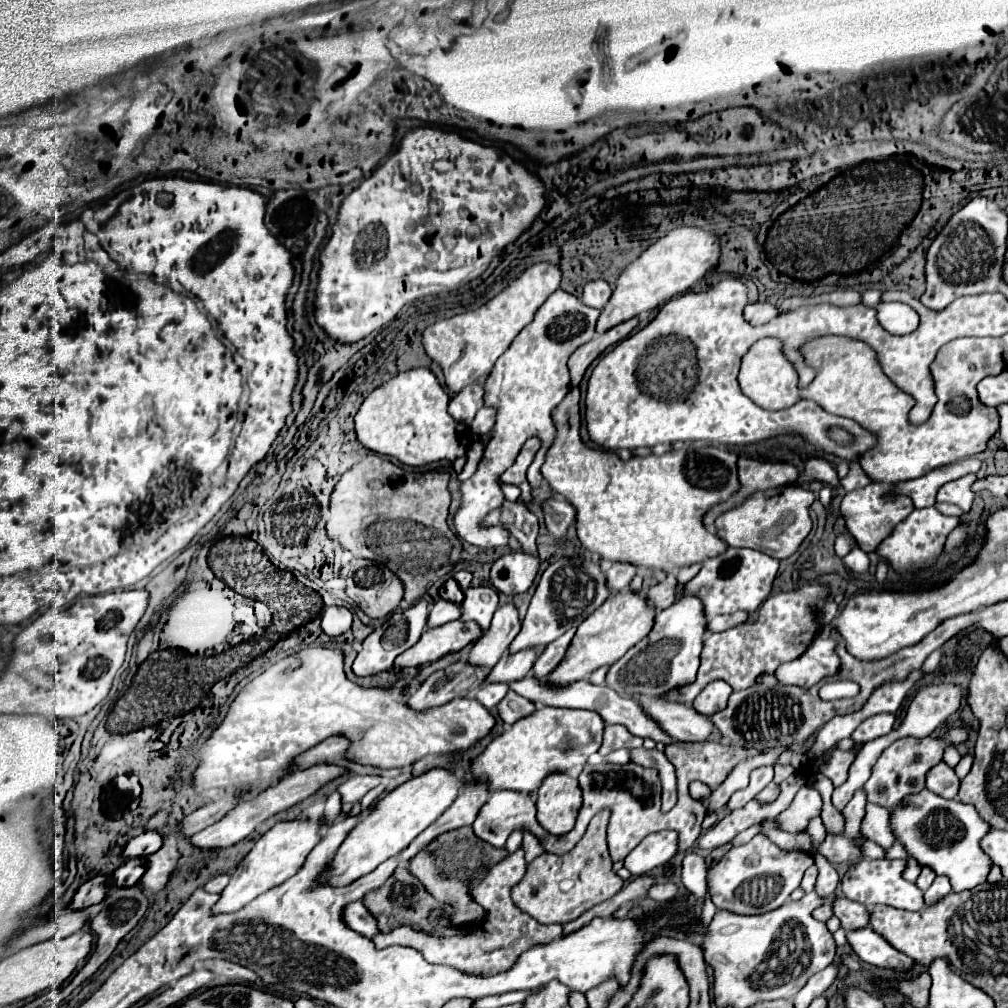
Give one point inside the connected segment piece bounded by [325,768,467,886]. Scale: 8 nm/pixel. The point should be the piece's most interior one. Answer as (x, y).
(393, 823)

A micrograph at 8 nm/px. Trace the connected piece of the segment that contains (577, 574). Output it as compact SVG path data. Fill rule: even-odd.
M571 556L553 562L541 576L539 586L531 598L527 616L521 624L521 632L515 636L509 652L519 652L523 648L545 646L569 628L577 628L589 614L593 614L609 596L605 574L599 568L597 556Z

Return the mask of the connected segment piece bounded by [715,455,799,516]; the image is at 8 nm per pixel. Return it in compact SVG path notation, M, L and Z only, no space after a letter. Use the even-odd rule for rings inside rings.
M740 455L737 460L738 479L740 482L739 494L731 496L725 504L715 508L715 516L721 514L727 508L733 508L735 504L743 502L747 496L769 490L769 488L779 488L793 484L797 480L797 468L791 464L771 464L771 462L759 462L758 459Z

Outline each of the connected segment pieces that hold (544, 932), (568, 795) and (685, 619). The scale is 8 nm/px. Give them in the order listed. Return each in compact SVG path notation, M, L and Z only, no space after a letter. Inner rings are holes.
M519 848L517 852L499 860L479 884L473 884L469 888L471 898L477 904L481 904L481 908L485 910L485 916L481 922L465 926L467 932L453 934L453 936L433 936L423 930L415 930L411 926L399 926L391 930L389 934L375 934L371 940L377 950L385 946L393 946L393 944L411 946L419 950L427 962L453 966L463 972L473 972L473 974L483 974L483 976L505 972L507 968L511 968L511 964L515 964L521 952L529 950L533 944L547 944L549 940L555 940L563 932L561 924L549 924L549 926L539 924L537 920L533 920L529 914L523 914L513 904L511 888L513 884L517 884L517 880L521 880L521 876L525 874L525 868L527 868L525 852L523 848Z
M551 772L537 790L537 820L553 834L573 828L581 808L581 788L565 772Z
M693 594L679 598L673 606L661 610L655 616L655 626L651 634L609 668L607 686L623 696L665 696L671 690L679 690L681 686L695 682L705 632L707 616L703 612L703 602Z

